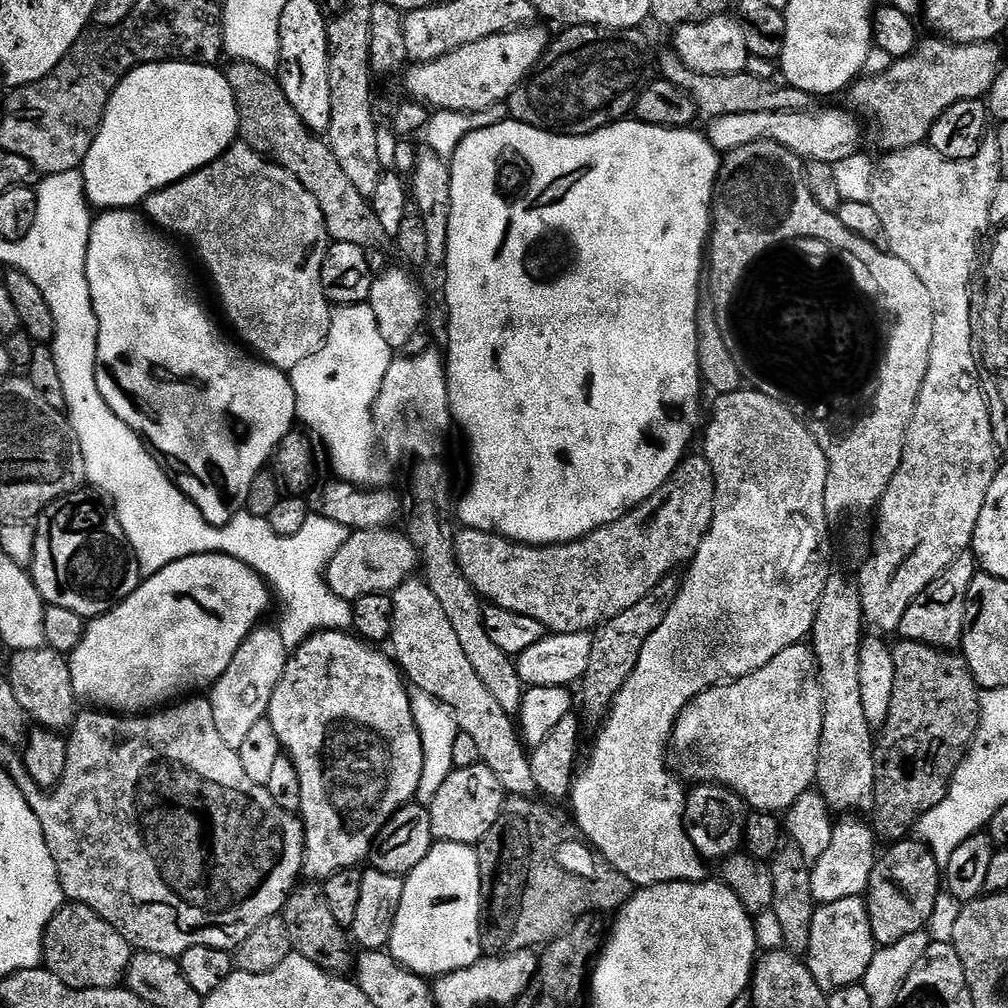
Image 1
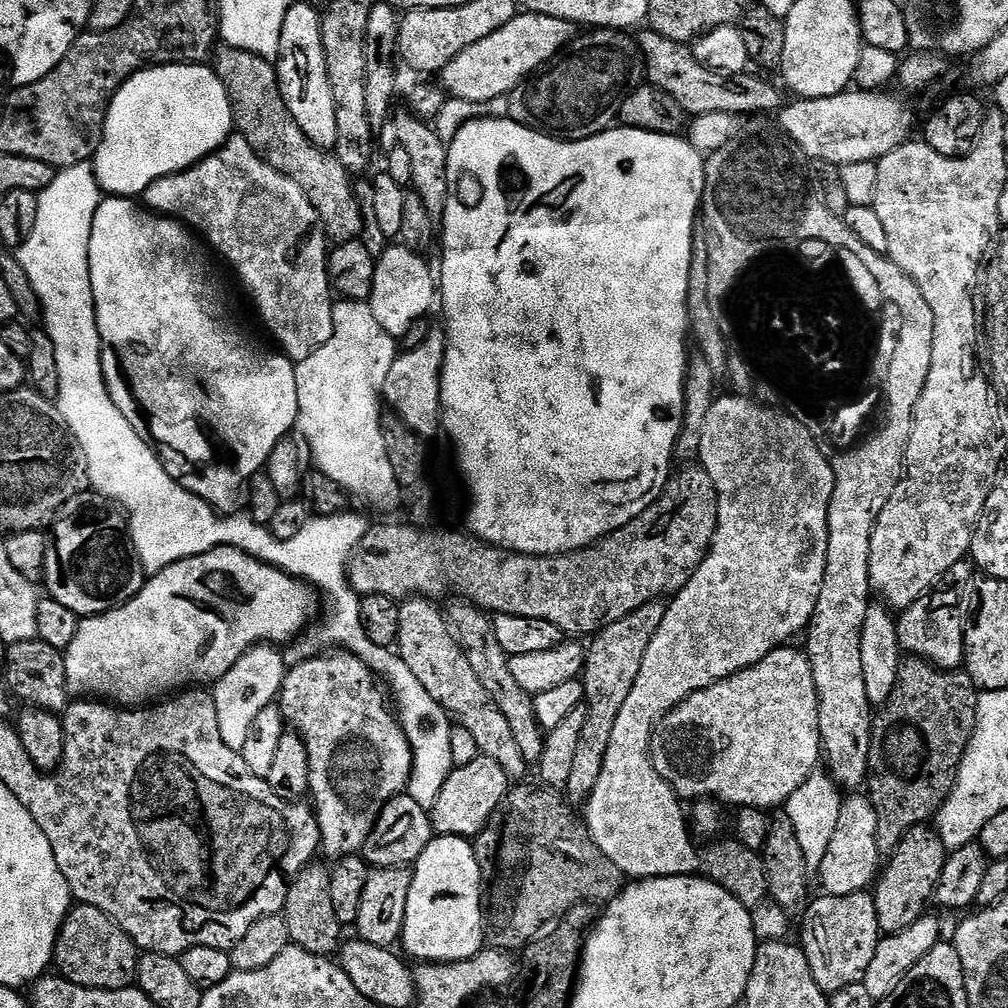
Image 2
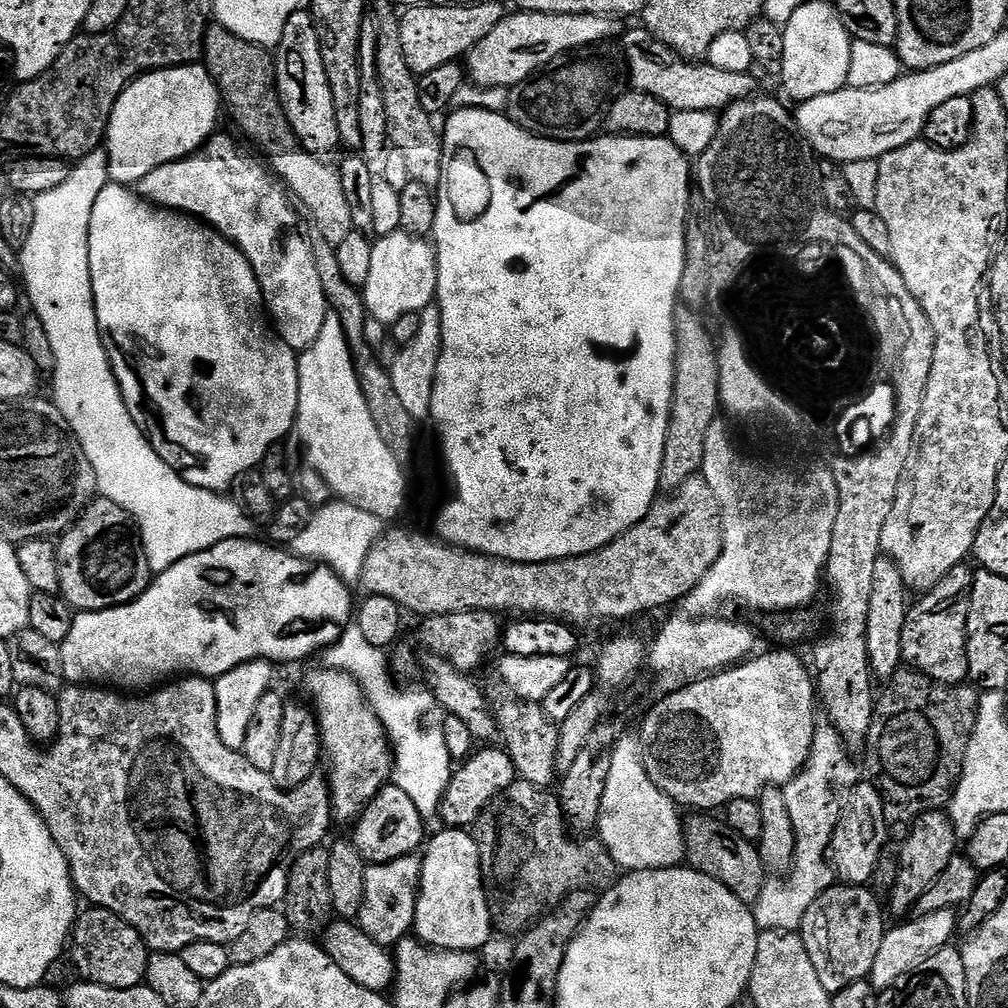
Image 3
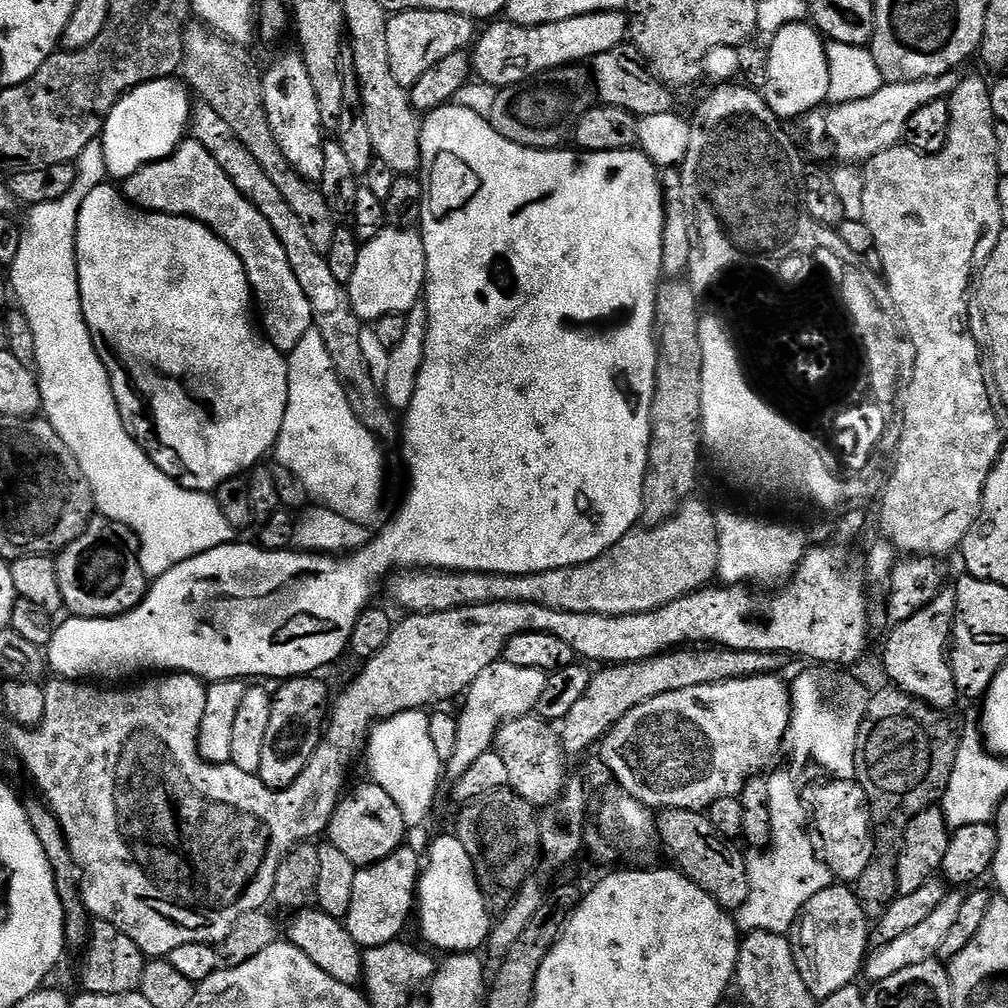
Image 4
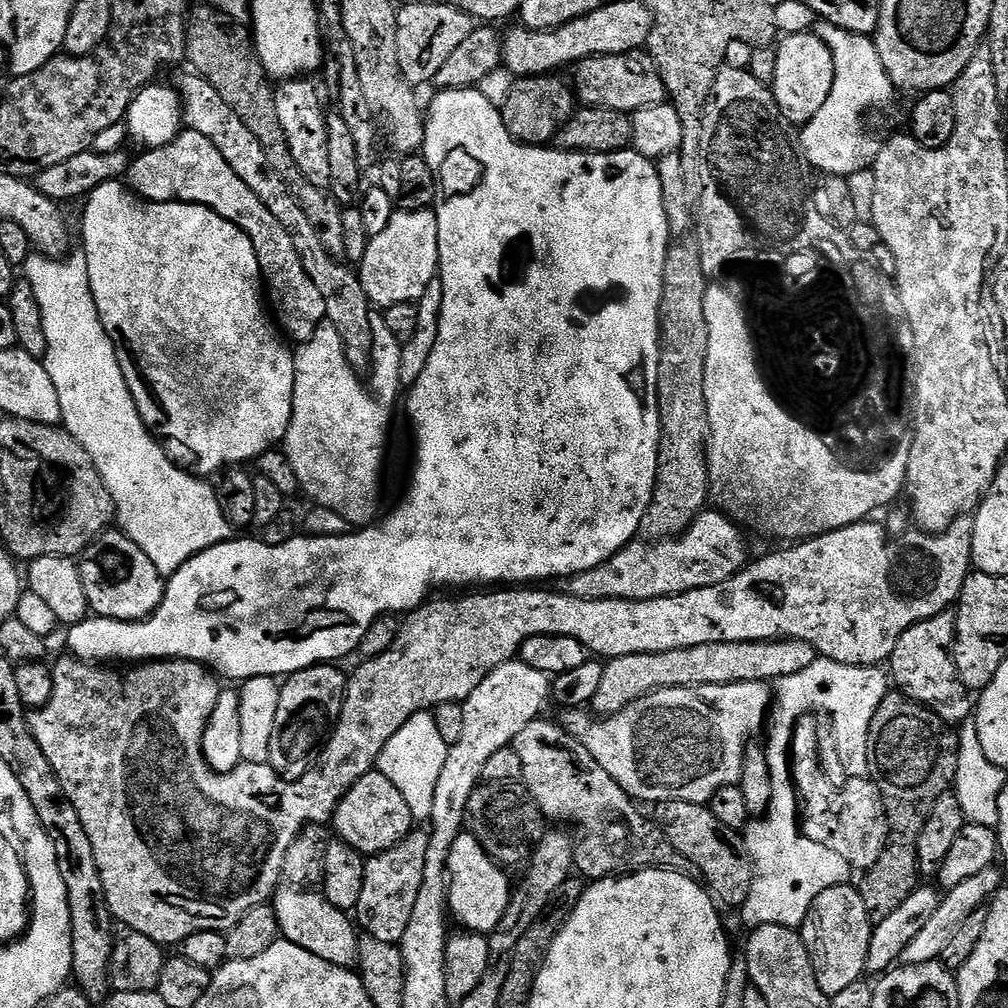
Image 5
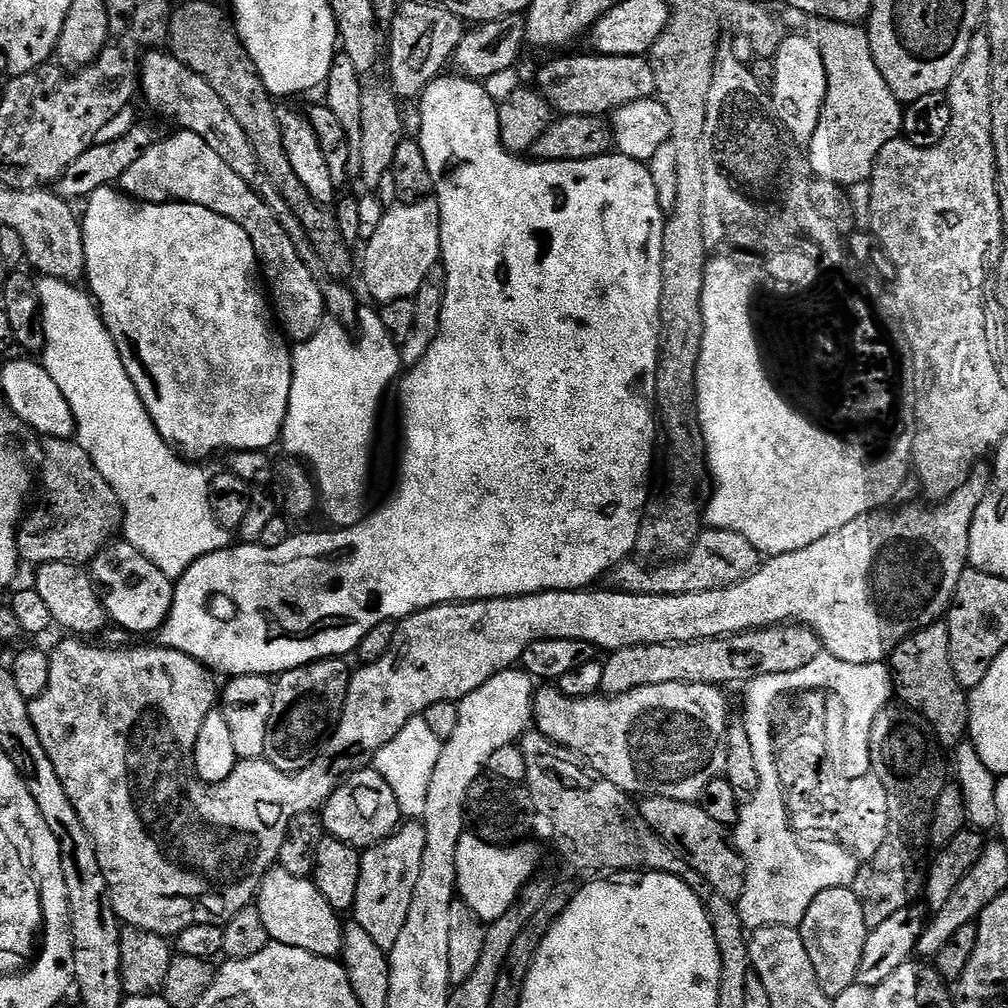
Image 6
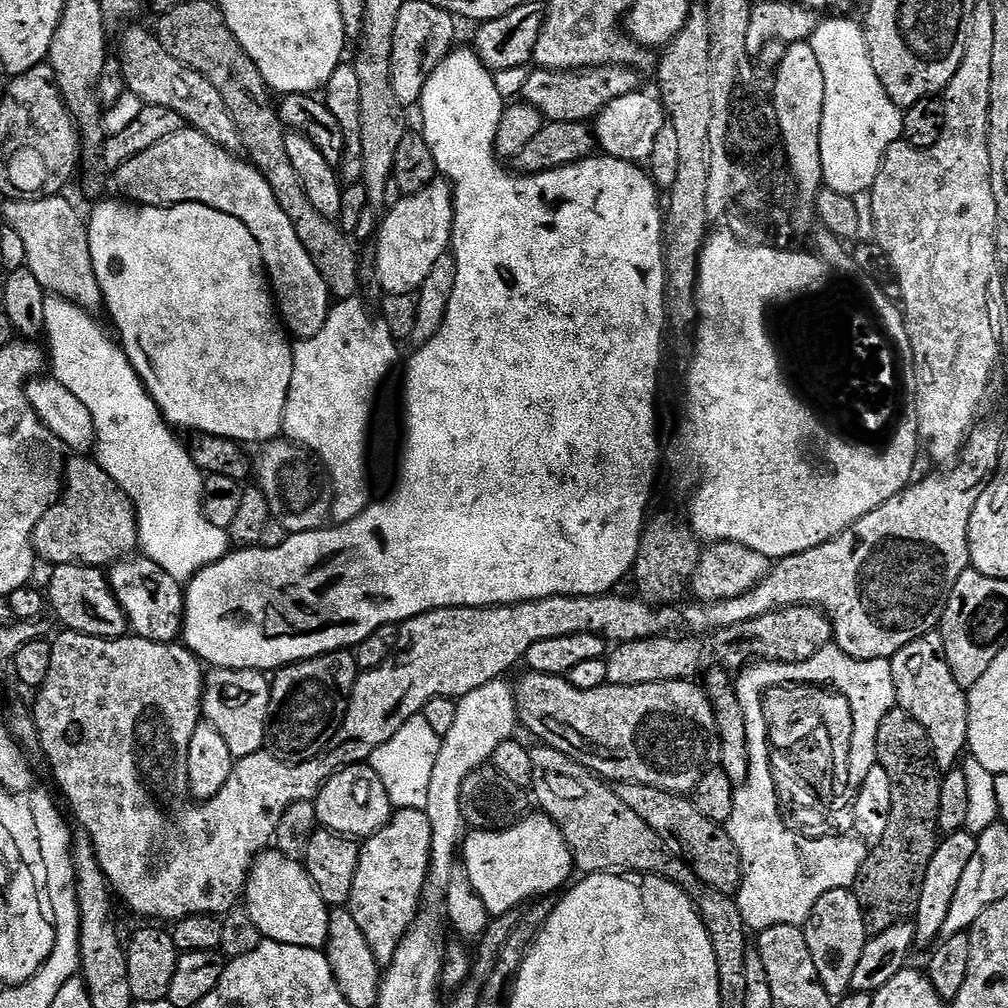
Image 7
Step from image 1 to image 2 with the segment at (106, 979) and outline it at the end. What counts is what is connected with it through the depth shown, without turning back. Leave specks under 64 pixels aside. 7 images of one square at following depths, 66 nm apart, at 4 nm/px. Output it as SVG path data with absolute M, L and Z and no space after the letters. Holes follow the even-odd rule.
M77 903L69 908L68 916L56 937L55 967L63 979L83 988L122 990L136 984L138 949L116 923L102 910L89 904Z

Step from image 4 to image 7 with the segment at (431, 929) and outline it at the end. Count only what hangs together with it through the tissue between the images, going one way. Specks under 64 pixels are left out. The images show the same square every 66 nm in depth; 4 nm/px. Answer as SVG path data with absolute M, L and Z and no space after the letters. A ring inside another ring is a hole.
M525 815L507 828L472 830L463 837L462 867L470 886L474 886L478 898L482 898L482 906L486 906L489 917L517 911L537 898L551 897L573 879L572 851L566 838L562 838L562 830L558 830L550 817L532 815Z

